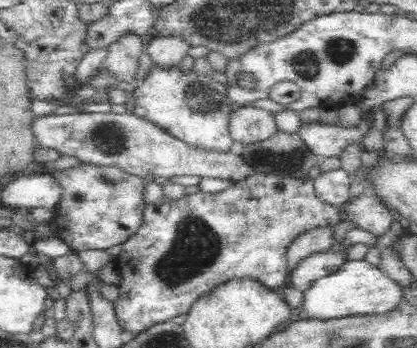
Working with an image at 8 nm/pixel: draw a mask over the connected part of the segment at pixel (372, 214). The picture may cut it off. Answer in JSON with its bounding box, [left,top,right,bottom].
[347,191,394,235]

